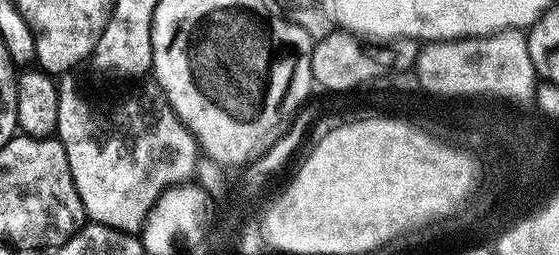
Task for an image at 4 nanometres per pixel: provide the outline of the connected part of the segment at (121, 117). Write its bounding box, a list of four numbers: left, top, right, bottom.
[56,74,199,233]

